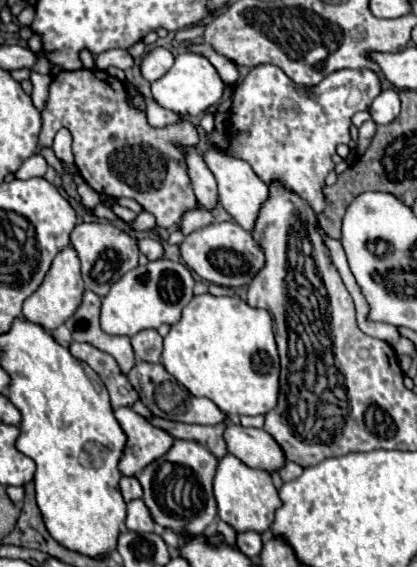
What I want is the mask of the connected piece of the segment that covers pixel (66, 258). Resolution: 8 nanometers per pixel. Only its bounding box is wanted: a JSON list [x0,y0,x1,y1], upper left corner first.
[23,246,85,330]

